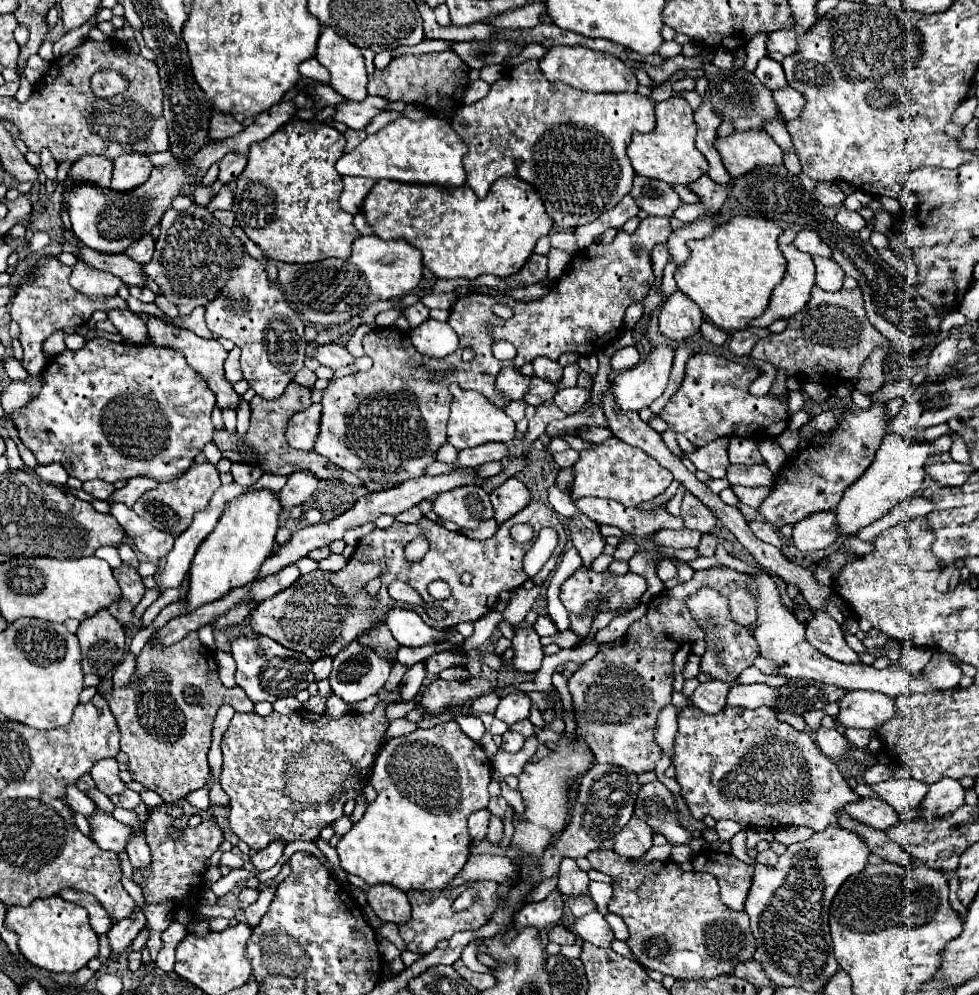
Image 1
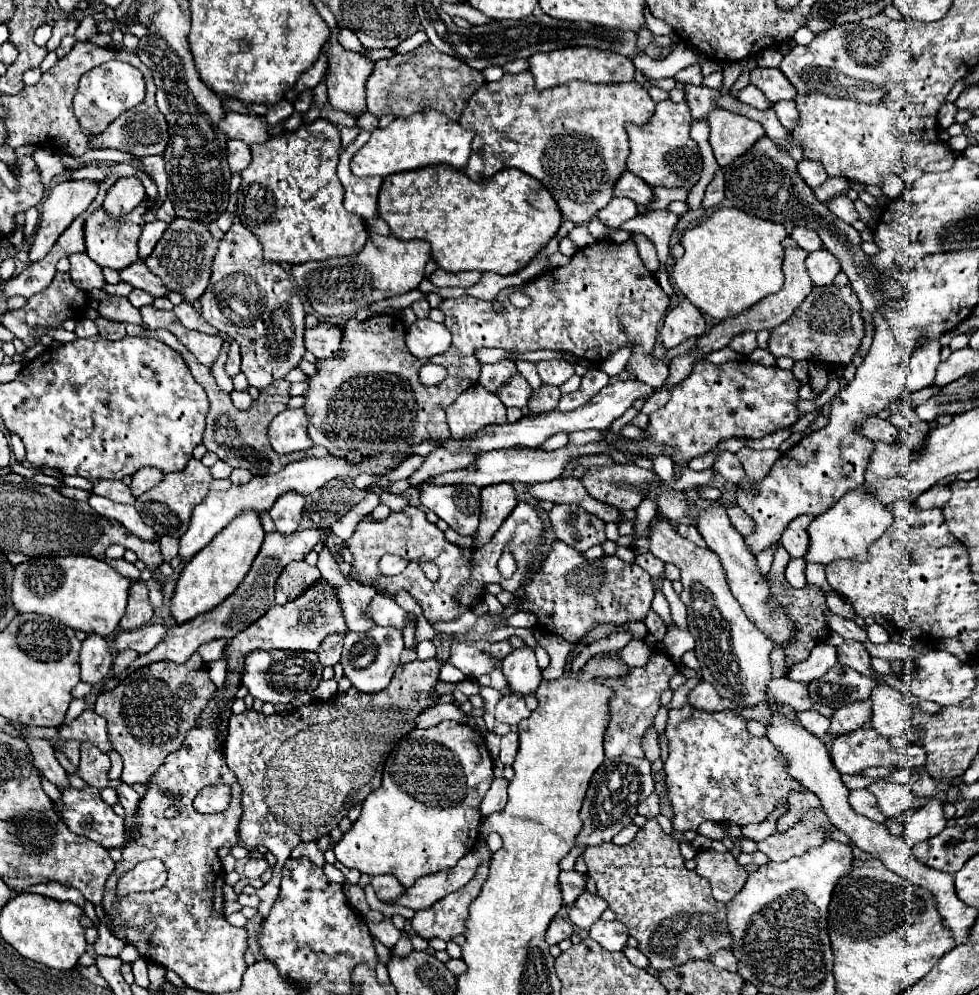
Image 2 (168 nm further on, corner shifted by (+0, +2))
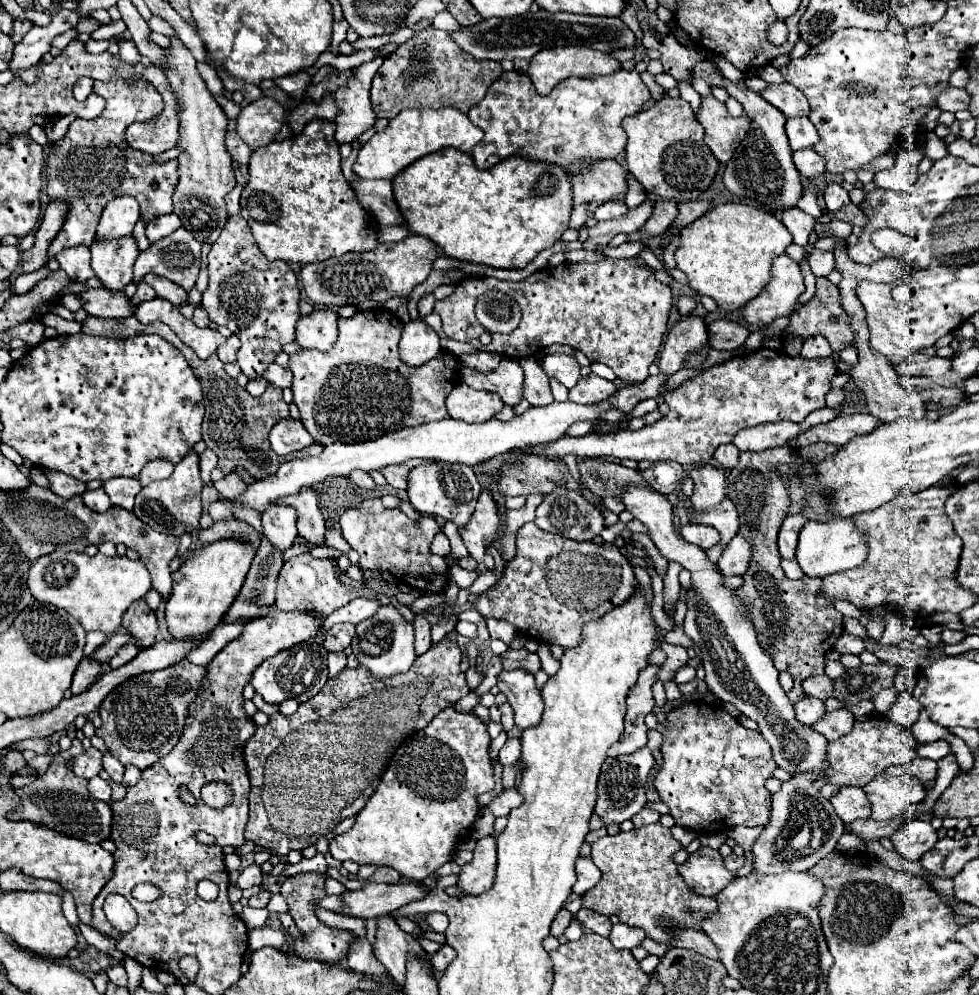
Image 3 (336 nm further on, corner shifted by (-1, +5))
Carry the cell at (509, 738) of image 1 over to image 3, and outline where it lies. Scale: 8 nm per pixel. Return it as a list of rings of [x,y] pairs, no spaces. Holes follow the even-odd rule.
[[[508,738],[506,744],[502,746],[498,758],[500,758],[500,762],[502,762],[504,766],[516,764],[516,762],[520,760],[520,740],[518,740],[518,738]]]

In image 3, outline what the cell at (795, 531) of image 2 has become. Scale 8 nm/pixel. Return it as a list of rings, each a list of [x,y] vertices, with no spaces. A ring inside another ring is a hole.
[[[802,514],[784,518],[782,528],[778,532],[778,550],[780,550],[782,558],[794,558],[796,546],[798,546],[798,534],[804,524],[806,524],[806,518]]]

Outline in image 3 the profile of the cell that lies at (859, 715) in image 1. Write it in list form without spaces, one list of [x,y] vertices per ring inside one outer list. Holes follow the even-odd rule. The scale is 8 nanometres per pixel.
[[[840,708],[834,712],[826,712],[826,716],[814,726],[816,732],[826,736],[826,740],[836,740],[844,734],[848,734],[854,726],[854,714],[848,708]]]

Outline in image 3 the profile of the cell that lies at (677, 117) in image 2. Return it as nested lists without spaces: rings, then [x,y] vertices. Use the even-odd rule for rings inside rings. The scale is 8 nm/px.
[[[666,94],[654,106],[642,110],[636,116],[624,118],[622,128],[628,134],[626,168],[646,188],[646,192],[656,194],[666,200],[674,200],[676,204],[680,204],[680,202],[696,200],[710,186],[710,182],[718,170],[718,160],[710,152],[710,148],[704,144],[704,128],[698,124],[696,114],[692,112],[690,104],[684,102],[682,98],[670,98]]]

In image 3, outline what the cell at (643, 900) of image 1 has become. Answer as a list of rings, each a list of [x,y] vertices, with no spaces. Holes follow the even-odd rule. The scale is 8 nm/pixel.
[[[660,822],[596,840],[590,858],[600,868],[602,880],[584,894],[582,906],[606,916],[616,914],[620,922],[642,928],[646,938],[668,946],[672,946],[674,932],[684,928],[700,930],[700,922],[716,912],[718,902],[686,886],[674,862],[678,850],[682,850],[682,844]]]

